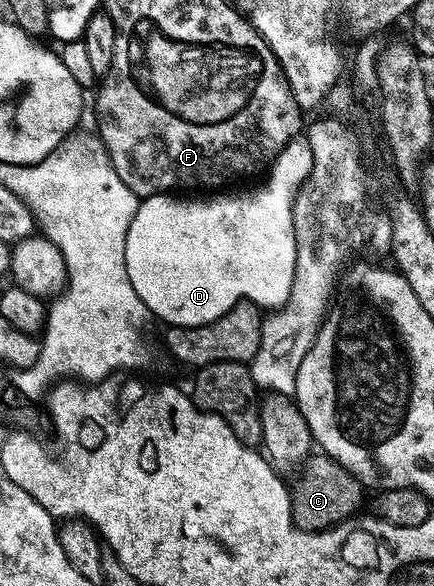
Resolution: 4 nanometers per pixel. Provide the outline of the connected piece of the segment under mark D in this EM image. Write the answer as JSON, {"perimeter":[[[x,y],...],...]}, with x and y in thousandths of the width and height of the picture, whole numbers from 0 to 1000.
{"perimeter":[[[691,232],[677,235],[673,242],[654,253],[654,256],[643,261],[634,275],[624,278],[620,285],[620,295],[613,299],[615,312],[608,317],[597,317],[590,324],[569,324],[562,331],[523,331],[516,338],[486,338],[495,334],[459,334],[468,338],[412,338],[422,334],[406,334],[401,329],[387,328],[382,331],[343,331],[336,333],[323,343],[316,362],[306,369],[306,382],[297,382],[297,396],[288,403],[288,457],[297,464],[297,485],[306,485],[306,498],[316,498],[316,505],[329,514],[332,522],[339,524],[341,531],[350,538],[366,541],[371,548],[387,549],[387,558],[401,560],[406,556],[461,556],[463,553],[482,553],[491,546],[500,546],[509,539],[518,539],[518,532],[535,529],[548,515],[562,512],[588,517],[590,522],[599,526],[613,526],[613,522],[624,522],[615,526],[641,526],[652,522],[657,512],[666,509],[666,491],[675,491],[675,464],[680,462],[680,398],[675,396],[675,348],[680,346],[680,331],[689,324],[691,317],[698,316],[698,309],[707,305],[712,294],[721,283],[721,259],[717,258],[717,249],[707,242],[705,234]]]}

